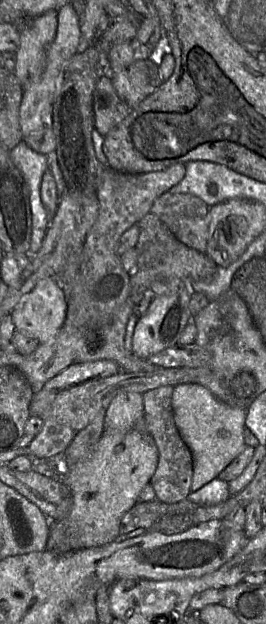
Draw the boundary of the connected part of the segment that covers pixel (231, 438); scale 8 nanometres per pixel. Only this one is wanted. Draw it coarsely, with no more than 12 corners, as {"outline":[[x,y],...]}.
{"outline":[[196,383],[173,387],[191,491],[245,447],[246,410]]}

